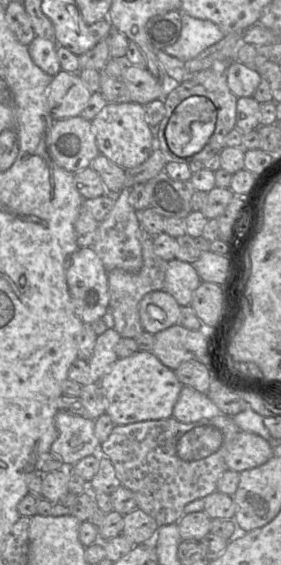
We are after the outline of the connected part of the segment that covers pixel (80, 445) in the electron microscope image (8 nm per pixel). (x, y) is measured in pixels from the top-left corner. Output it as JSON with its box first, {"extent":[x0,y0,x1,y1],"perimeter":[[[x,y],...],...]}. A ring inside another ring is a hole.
{"extent":[50,411,100,467],"perimeter":[[[58,411],[55,425],[58,436],[50,451],[61,457],[65,467],[73,467],[80,459],[99,454],[100,442],[94,433],[94,420]]]}

